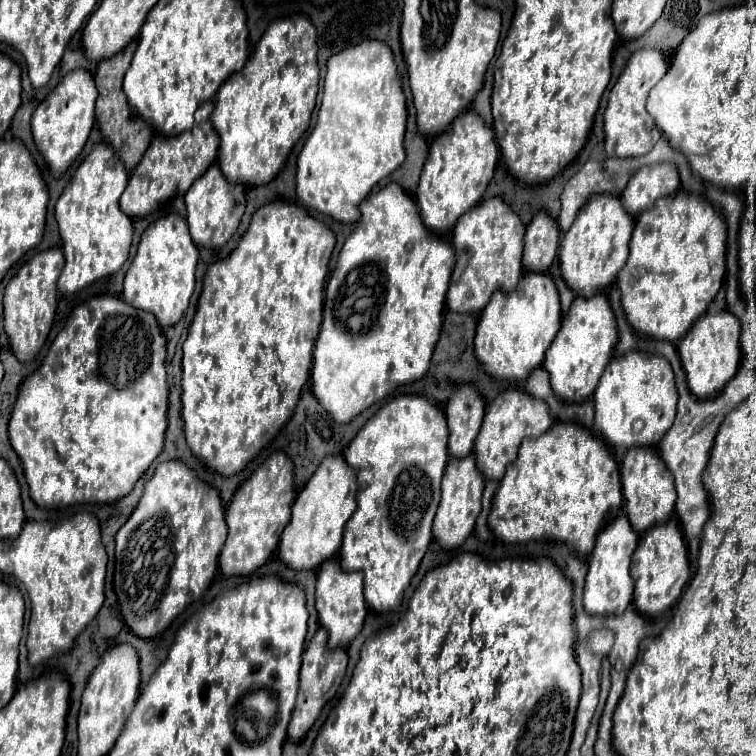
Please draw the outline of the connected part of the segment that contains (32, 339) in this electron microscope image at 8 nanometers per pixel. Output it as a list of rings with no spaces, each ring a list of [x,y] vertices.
[[[58,247],[46,249],[36,253],[30,261],[26,261],[18,273],[10,279],[4,291],[4,329],[10,337],[12,353],[18,357],[18,361],[26,363],[32,361],[38,351],[42,349],[52,321],[56,313],[58,303],[58,291],[56,281],[60,277],[60,269],[64,267],[64,255]]]

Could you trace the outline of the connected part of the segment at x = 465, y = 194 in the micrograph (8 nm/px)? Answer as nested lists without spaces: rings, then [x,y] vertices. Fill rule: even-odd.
[[[466,111],[460,117],[456,117],[450,129],[446,129],[446,133],[432,143],[430,157],[424,163],[420,175],[420,183],[416,189],[416,203],[420,207],[424,225],[438,233],[452,231],[458,217],[464,215],[470,207],[474,207],[482,199],[494,175],[496,159],[498,149],[494,143],[494,133],[484,125],[482,117],[476,115],[474,111]]]

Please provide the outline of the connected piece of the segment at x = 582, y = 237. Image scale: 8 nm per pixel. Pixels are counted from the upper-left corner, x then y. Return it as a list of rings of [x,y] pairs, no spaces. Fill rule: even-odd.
[[[612,195],[592,197],[592,201],[588,201],[588,205],[580,209],[576,221],[562,237],[558,253],[562,277],[568,283],[568,287],[576,291],[576,295],[592,297],[616,279],[616,273],[624,267],[628,257],[632,225],[634,219],[628,213],[624,213],[620,199]]]

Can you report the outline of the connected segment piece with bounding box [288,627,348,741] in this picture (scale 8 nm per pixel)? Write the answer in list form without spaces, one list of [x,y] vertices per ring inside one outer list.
[[[318,629],[312,641],[308,643],[308,649],[302,657],[302,669],[300,669],[300,691],[296,699],[296,707],[288,725],[288,741],[302,741],[314,721],[318,719],[322,707],[326,705],[328,699],[332,699],[342,683],[342,677],[346,673],[346,663],[348,655],[344,649],[328,649],[326,647],[326,629]]]

